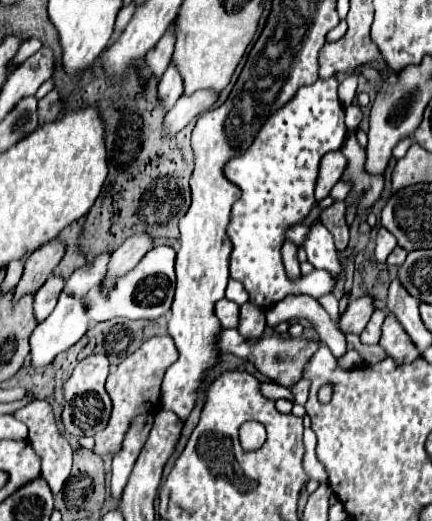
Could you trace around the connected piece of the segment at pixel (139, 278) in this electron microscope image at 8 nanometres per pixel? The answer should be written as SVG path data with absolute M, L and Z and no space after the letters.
M154 247L144 255L144 259L126 275L118 277L112 289L102 291L102 281L106 277L106 253L96 255L86 267L76 269L68 279L66 287L60 293L58 305L54 311L38 325L38 329L30 337L30 355L34 367L44 367L54 361L54 357L68 347L76 345L84 333L102 321L110 321L114 317L124 319L158 319L170 311L174 299L174 259L176 251L172 247Z

